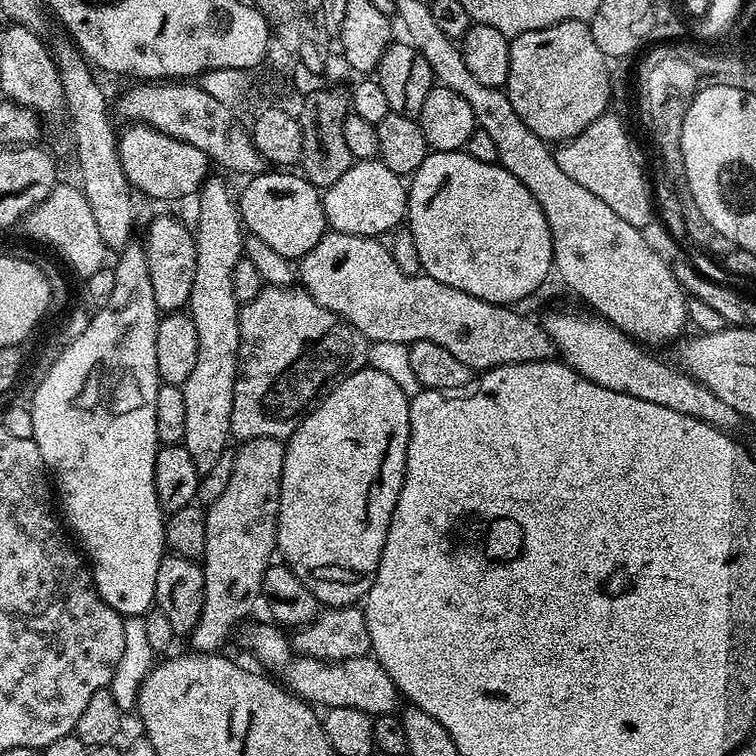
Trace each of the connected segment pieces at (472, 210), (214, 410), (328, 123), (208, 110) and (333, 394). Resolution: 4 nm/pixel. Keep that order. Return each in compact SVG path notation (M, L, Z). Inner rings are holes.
M463 150L429 151L422 166L412 173L407 190L406 228L413 234L423 271L438 282L446 282L446 286L454 286L491 304L516 306L519 300L534 295L548 275L553 275L552 235L546 214L542 214L542 206L538 206L534 194L499 162L478 162L478 158L470 158Z
M216 174L209 175L205 180L204 185L201 186L198 193L198 201L200 200L200 217L197 218L196 224L194 223L194 235L196 238L196 269L194 270L194 286L192 293L188 299L188 308L190 315L194 322L194 330L198 330L198 362L194 362L194 370L190 370L190 378L186 378L183 384L184 397L186 398L186 434L182 441L186 450L190 450L190 458L194 462L196 471L203 474L206 470L210 470L214 466L214 462L218 462L218 457L223 454L229 447L228 440L232 436L230 430L230 414L234 406L234 382L236 381L236 373L240 362L240 335L238 334L238 318L240 317L240 305L236 303L234 298L234 266L238 266L238 262L244 256L244 237L246 229L240 218L240 206L234 192L228 189L228 184L222 177Z
M325 86L316 92L309 92L303 97L304 105L298 111L300 129L302 130L302 154L299 167L302 175L315 188L325 189L334 186L346 170L354 163L350 146L346 146L344 123L350 114L350 96L347 91L339 92L332 86Z
M148 82L137 86L132 86L129 92L124 92L114 100L114 112L124 119L128 124L149 124L154 130L162 134L170 134L170 138L178 138L182 142L190 142L190 146L198 146L202 154L206 154L213 165L221 164L224 168L229 168L232 172L237 172L243 178L251 178L266 168L266 162L262 154L252 141L251 131L244 128L236 121L236 116L231 111L229 105L218 102L218 98L210 98L206 90L200 88L196 82Z
M365 366L358 369L354 374L350 374L350 378L346 378L341 384L337 384L327 396L323 397L317 403L316 407L309 411L308 415L300 421L300 425L294 430L292 436L287 437L284 445L284 461L282 462L282 490L280 491L280 505L278 506L278 526L276 527L276 547L278 549L278 556L283 563L287 564L290 570L294 570L294 574L298 574L298 578L302 578L302 583L306 585L306 590L310 590L310 594L314 594L314 598L318 598L318 602L321 606L327 606L328 608L347 608L349 606L356 606L363 601L367 596L370 586L374 582L376 577L376 571L380 565L380 559L382 558L382 546L386 546L386 534L390 530L390 518L394 514L394 506L398 502L398 494L402 490L402 482L404 481L404 467L406 466L406 450L408 449L408 443L410 442L410 410L408 409L410 399L402 392L401 387L394 382L393 378L390 378L386 374L382 374L382 370L373 368L371 366Z

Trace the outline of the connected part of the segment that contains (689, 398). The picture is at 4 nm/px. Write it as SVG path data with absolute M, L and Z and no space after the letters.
M554 312L542 320L545 330L555 342L559 357L569 368L604 389L630 394L631 397L654 402L655 405L666 405L670 410L706 421L720 431L732 432L742 424L742 417L737 411L713 394L709 388L697 383L687 373L674 366L674 369L666 366L662 361L646 354L643 347L624 332L618 331L603 317L585 313Z

